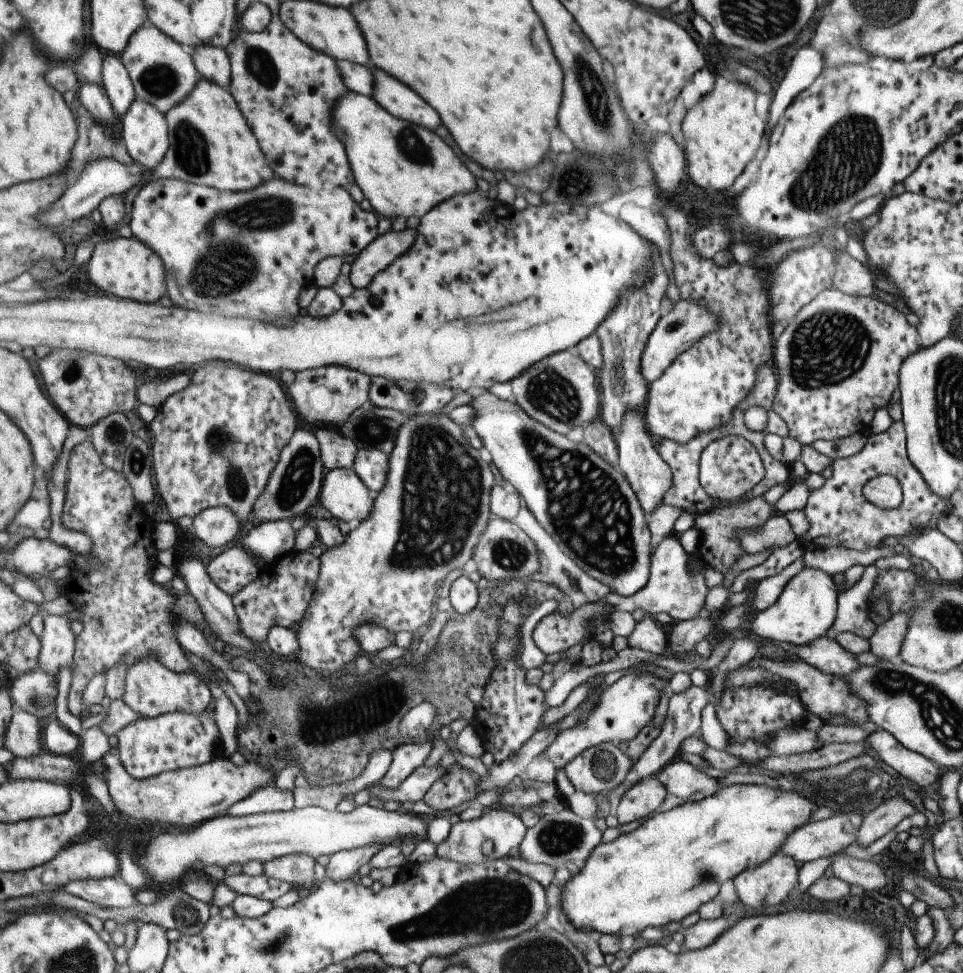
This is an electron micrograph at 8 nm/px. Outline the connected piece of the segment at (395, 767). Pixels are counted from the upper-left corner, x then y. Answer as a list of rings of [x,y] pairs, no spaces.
[[[424,741],[422,743],[400,744],[391,750],[391,762],[385,775],[377,786],[383,788],[397,788],[413,770],[422,767],[427,754],[431,752],[431,743]]]

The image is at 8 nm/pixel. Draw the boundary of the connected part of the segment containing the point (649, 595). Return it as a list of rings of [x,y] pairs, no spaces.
[[[671,533],[655,546],[649,560],[649,578],[641,590],[633,592],[631,596],[619,596],[616,593],[609,592],[604,596],[605,604],[611,606],[613,611],[625,611],[629,614],[635,608],[652,616],[657,612],[663,612],[663,614],[669,614],[673,622],[676,623],[695,620],[703,606],[703,600],[705,600],[708,590],[701,572],[699,570],[693,572],[687,566],[691,562],[689,558],[695,556],[681,546],[680,539],[681,537]]]

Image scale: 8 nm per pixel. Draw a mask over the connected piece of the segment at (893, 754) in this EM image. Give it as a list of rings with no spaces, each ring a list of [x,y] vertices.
[[[883,729],[871,732],[864,738],[872,753],[880,762],[890,766],[899,776],[919,787],[927,787],[940,780],[943,769],[920,754],[903,748],[891,734]]]

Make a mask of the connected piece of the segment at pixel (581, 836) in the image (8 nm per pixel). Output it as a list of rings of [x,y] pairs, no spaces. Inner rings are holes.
[[[569,806],[553,814],[542,815],[531,827],[526,828],[523,840],[517,850],[519,858],[531,864],[547,864],[553,868],[564,868],[566,862],[584,863],[591,850],[601,843],[602,832],[597,830],[593,820],[577,816]]]

